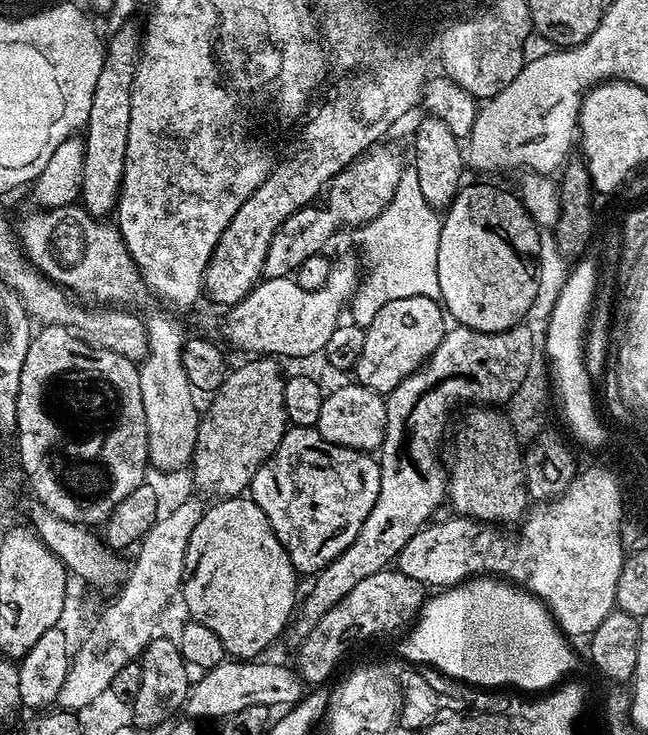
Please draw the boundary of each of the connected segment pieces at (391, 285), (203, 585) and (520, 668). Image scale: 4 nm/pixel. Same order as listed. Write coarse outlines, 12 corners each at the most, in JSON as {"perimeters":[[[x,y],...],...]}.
{"perimeters":[[[407,165],[357,233],[366,258],[351,321],[399,298],[439,299],[443,221]],[[247,495],[205,511],[188,616],[255,661],[298,573]],[[475,577],[427,599],[399,656],[532,694],[576,654],[543,601]]]}

